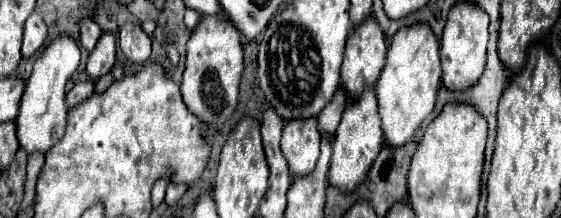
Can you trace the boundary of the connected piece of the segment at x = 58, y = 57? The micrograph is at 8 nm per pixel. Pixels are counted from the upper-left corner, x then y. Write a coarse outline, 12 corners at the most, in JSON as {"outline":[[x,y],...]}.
{"outline":[[60,33],[38,53],[18,141],[46,153],[64,133],[66,83],[80,47]]}

